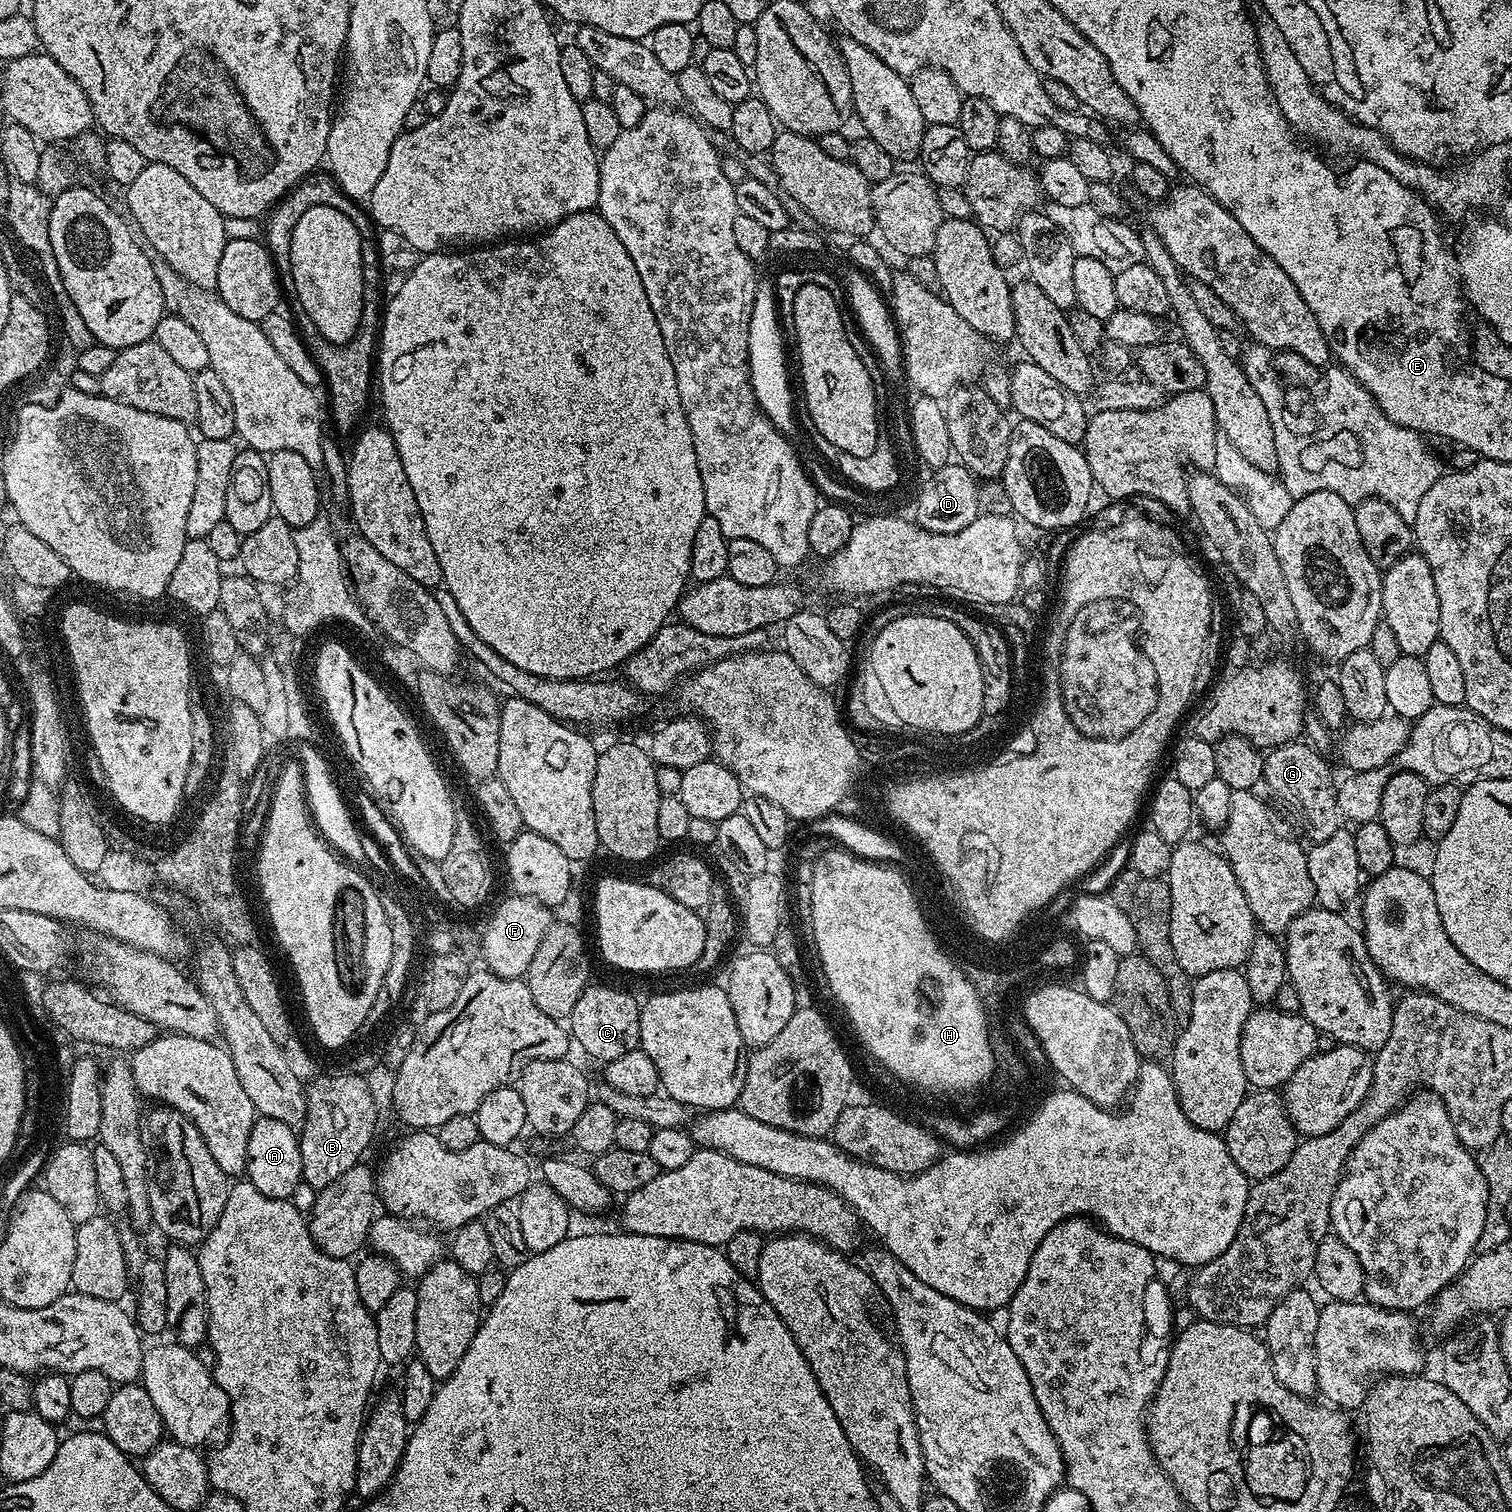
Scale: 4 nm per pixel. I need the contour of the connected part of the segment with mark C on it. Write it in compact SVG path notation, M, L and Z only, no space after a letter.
M589 983L587 988L582 990L582 998L574 1005L570 1017L570 1036L576 1044L588 1056L593 1056L599 1062L607 1062L614 1058L622 1058L622 1054L630 1054L635 1048L640 1047L640 1006L641 1001L635 1000L628 992L620 988L611 988L608 984Z

